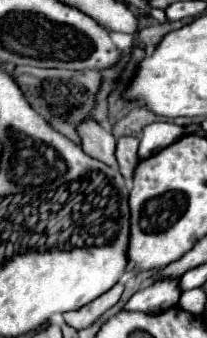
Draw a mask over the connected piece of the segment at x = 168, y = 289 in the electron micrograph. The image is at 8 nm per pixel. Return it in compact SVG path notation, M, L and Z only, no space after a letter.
M158 279L148 287L140 289L126 303L128 311L144 311L144 313L160 313L168 307L176 307L182 291L178 291L178 279Z

